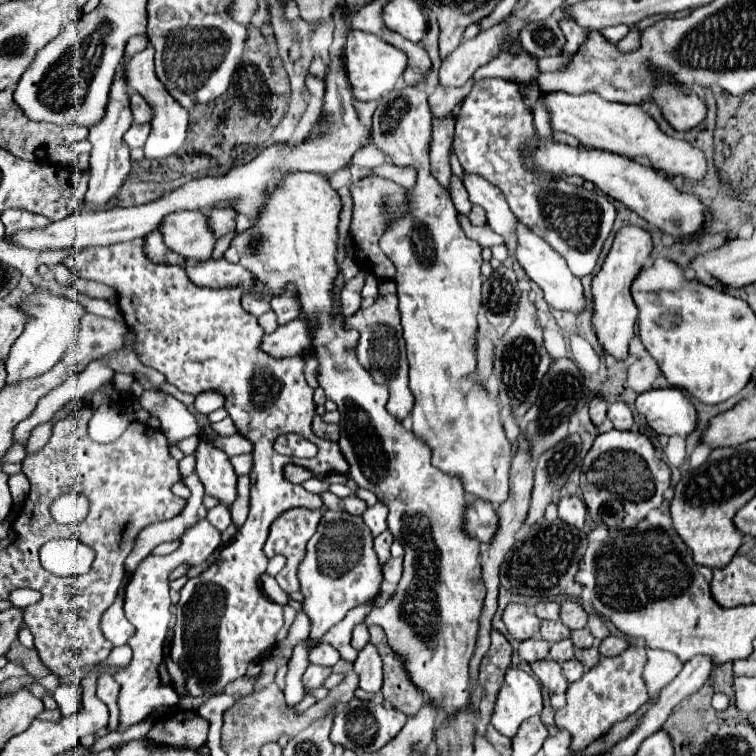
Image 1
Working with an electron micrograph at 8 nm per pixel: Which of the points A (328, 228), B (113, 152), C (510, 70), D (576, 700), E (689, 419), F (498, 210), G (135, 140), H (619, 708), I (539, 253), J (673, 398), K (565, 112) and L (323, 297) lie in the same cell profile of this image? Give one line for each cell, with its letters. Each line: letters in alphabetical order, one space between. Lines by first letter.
A L
B
C
D H
E J
F
G
I
K

